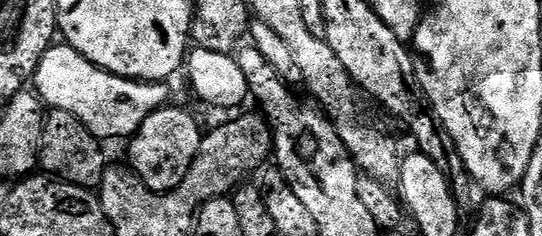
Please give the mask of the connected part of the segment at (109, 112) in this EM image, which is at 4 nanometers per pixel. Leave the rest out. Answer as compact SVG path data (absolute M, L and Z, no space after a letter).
M67 42L53 43L46 50L34 77L34 91L49 109L74 114L74 118L78 118L78 122L101 142L135 136L151 112L169 103L168 87L164 82L128 80L102 70Z

